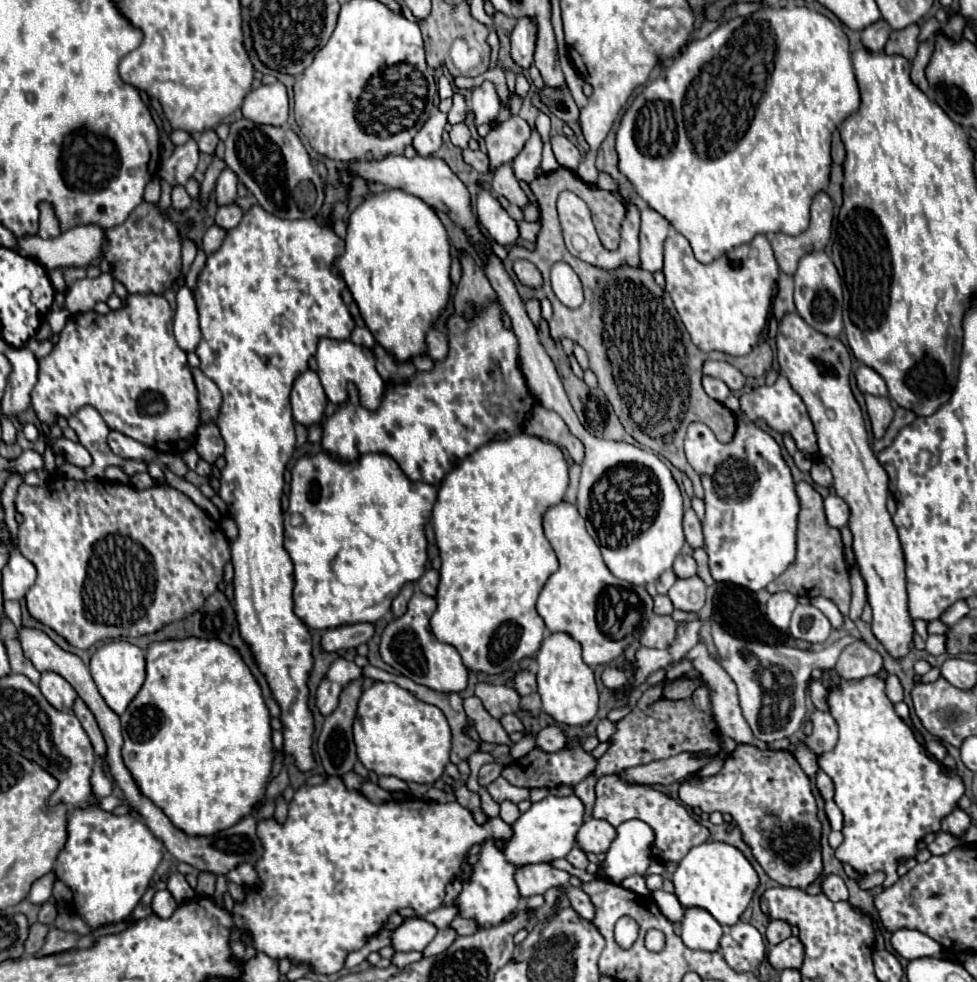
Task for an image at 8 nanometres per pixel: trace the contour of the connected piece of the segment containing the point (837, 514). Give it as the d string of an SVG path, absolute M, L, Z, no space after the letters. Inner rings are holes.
M831 493L829 497L823 499L823 507L825 507L827 523L831 527L841 529L843 525L847 525L847 521L849 521L849 507L845 505L845 501L841 497L837 497L835 493Z

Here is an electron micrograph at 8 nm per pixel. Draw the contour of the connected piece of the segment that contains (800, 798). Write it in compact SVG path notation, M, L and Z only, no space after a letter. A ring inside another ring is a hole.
M739 743L735 751L725 759L721 771L713 777L693 775L687 783L679 785L679 799L687 807L699 807L703 813L729 813L741 829L743 841L751 847L753 857L759 861L763 871L783 887L807 889L821 873L821 821L817 817L817 801L809 777L801 771L791 751L761 751L753 745Z

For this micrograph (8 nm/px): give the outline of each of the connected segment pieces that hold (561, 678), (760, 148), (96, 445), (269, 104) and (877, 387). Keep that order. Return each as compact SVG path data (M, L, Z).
M549 633L537 653L537 685L543 709L563 725L585 725L597 715L597 685L591 667L581 657L581 647L567 633Z
M767 7L755 11L747 17L735 17L721 27L717 27L709 37L691 41L687 45L685 55L675 59L669 67L661 71L661 75L643 87L625 115L621 117L617 129L617 157L619 157L619 171L631 181L635 187L635 195L643 199L653 211L661 213L675 231L679 231L691 245L695 259L699 263L711 263L719 255L749 243L759 233L785 233L785 235L799 235L807 229L809 223L809 205L817 191L825 191L829 183L831 171L831 135L837 123L847 119L847 115L859 109L859 89L853 75L851 55L849 55L849 41L841 27L829 21L825 15L811 11L807 7Z
M91 405L81 407L71 419L67 419L67 423L77 433L79 443L93 457L93 465L87 467L87 469L67 462L64 463L60 469L67 478L79 479L79 481L97 481L97 479L103 479L103 473L105 473L105 469L109 465L123 467L123 471L127 475L133 475L137 471L147 471L147 465L145 463L123 461L121 457L117 457L109 449L109 445L107 445L109 427L107 427L105 419L99 415L99 411L95 411L95 407L91 407Z
M277 81L273 85L261 85L251 91L243 101L243 117L251 119L253 123L267 123L267 125L287 125L289 113L289 95L287 87Z
M861 365L855 371L855 379L857 379L857 387L859 387L861 393L869 393L869 395L877 395L877 397L887 397L885 381L871 367Z

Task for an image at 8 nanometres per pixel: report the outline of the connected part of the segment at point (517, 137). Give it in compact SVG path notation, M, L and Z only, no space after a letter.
M513 95L511 117L495 127L487 137L487 155L489 155L489 171L495 171L501 163L511 163L515 155L523 149L523 143L531 137L531 127L517 115L517 107L521 103Z

